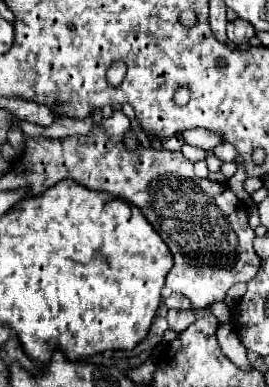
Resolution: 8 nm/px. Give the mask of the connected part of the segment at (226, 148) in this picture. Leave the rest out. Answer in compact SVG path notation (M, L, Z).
M223 142L221 145L215 147L213 153L222 162L235 161L235 158L238 155L236 148L228 142Z

